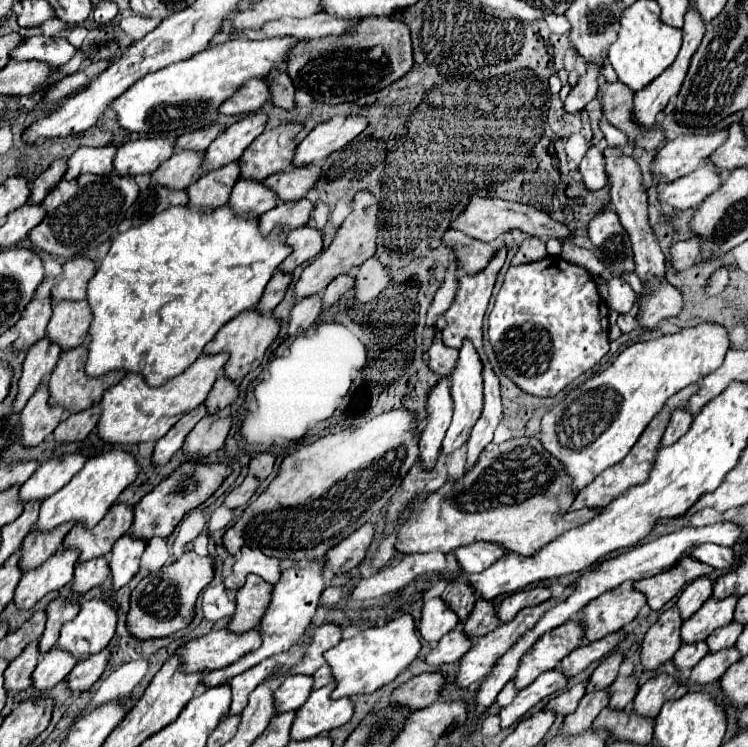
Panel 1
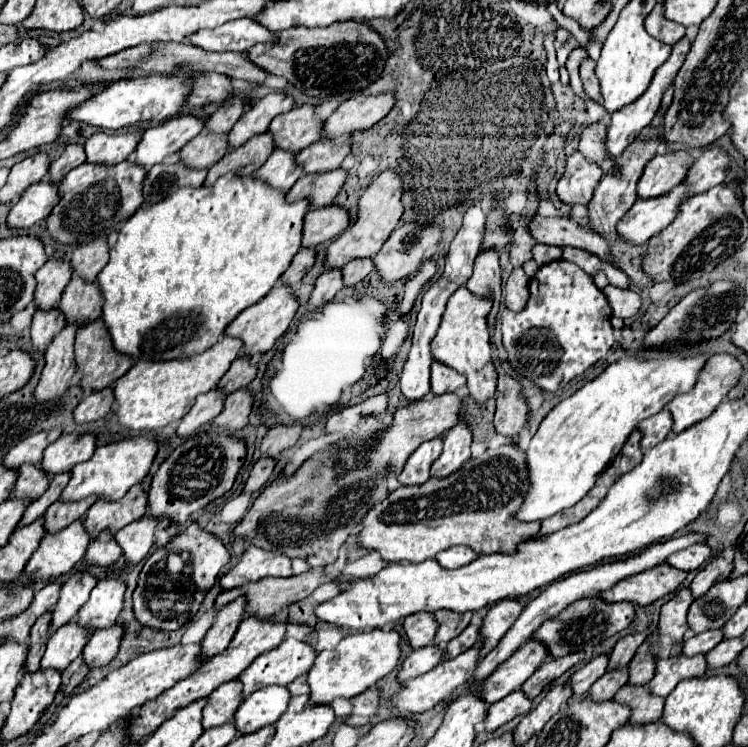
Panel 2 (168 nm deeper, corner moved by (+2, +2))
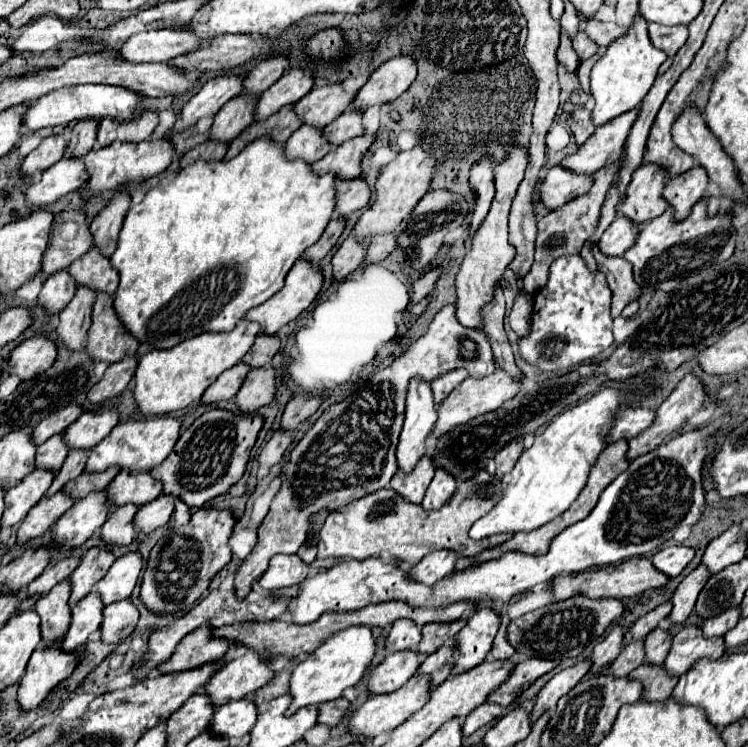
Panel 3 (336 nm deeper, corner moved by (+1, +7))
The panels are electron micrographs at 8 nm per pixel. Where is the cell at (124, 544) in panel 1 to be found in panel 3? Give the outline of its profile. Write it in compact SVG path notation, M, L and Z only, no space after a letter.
M161 495L155 501L143 505L143 509L139 509L139 513L135 515L135 529L147 535L157 527L165 525L173 515L173 505L175 505L175 497L171 495Z

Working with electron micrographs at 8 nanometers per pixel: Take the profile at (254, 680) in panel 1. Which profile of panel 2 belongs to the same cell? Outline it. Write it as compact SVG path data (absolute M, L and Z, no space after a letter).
M238 678L218 686L208 696L208 704L204 708L204 718L202 718L204 730L230 722L234 718L238 706L242 704L242 700L244 700L242 698L242 682L238 682Z

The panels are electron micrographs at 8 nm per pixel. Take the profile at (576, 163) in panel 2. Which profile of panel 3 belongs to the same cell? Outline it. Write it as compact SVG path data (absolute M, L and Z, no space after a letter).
M557 165L547 171L547 177L539 187L539 199L549 211L553 211L563 207L571 199L587 193L589 189L591 189L591 175L575 175Z

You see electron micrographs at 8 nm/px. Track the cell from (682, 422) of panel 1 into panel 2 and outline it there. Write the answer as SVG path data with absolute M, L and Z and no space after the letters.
M662 408L658 414L642 420L638 426L642 430L642 450L652 448L658 442L662 442L672 432L672 424L674 424L674 420L670 418L670 410L666 410L666 408Z

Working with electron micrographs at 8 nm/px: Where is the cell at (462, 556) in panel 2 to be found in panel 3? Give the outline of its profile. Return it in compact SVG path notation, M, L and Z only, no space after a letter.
M433 551L431 555L423 557L417 565L413 565L407 573L415 577L415 581L423 581L425 585L433 585L435 581L441 581L447 573L453 571L457 561L455 551Z

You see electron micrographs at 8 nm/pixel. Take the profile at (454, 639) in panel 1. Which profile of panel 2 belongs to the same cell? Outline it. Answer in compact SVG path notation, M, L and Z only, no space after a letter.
M424 646L424 648L418 648L414 650L404 662L402 662L402 670L398 674L398 680L400 682L406 682L410 678L416 678L420 674L426 674L430 672L432 668L436 668L442 658L444 658L444 650L442 646Z

